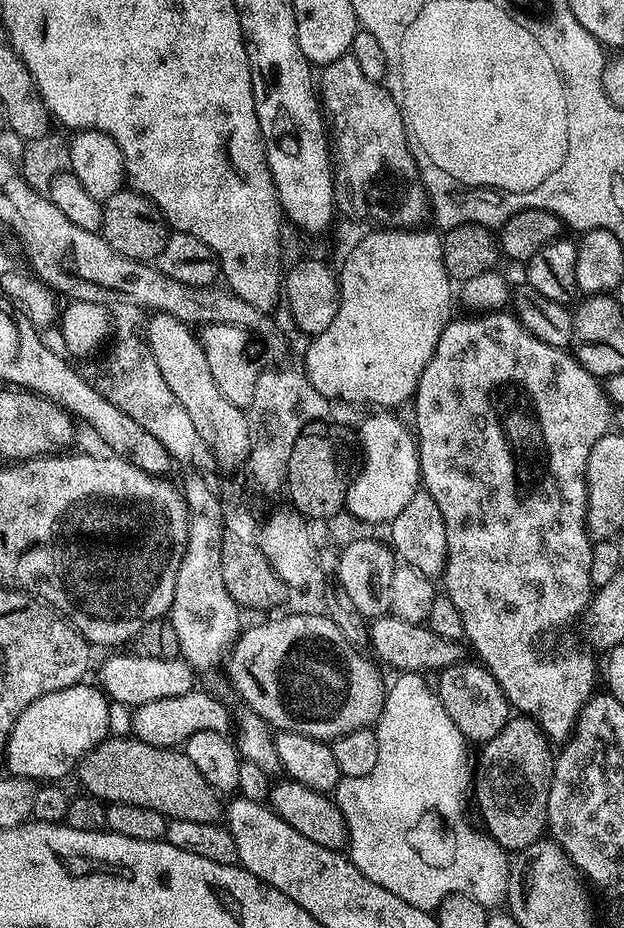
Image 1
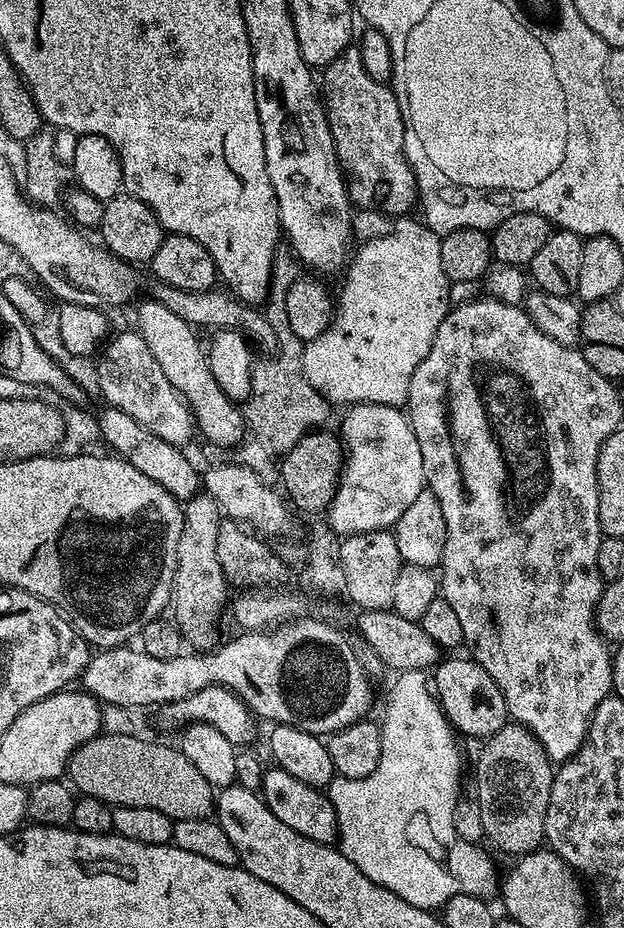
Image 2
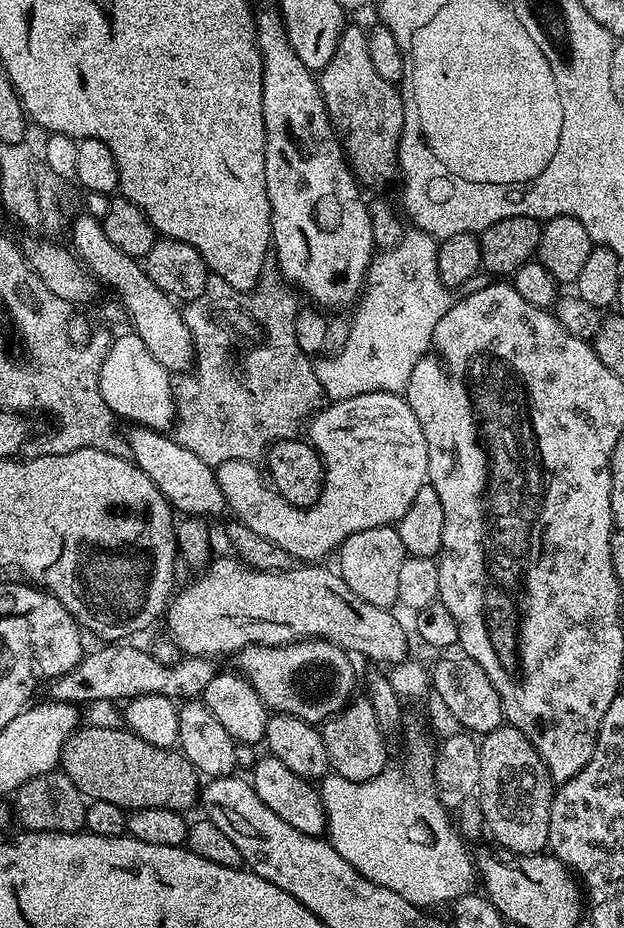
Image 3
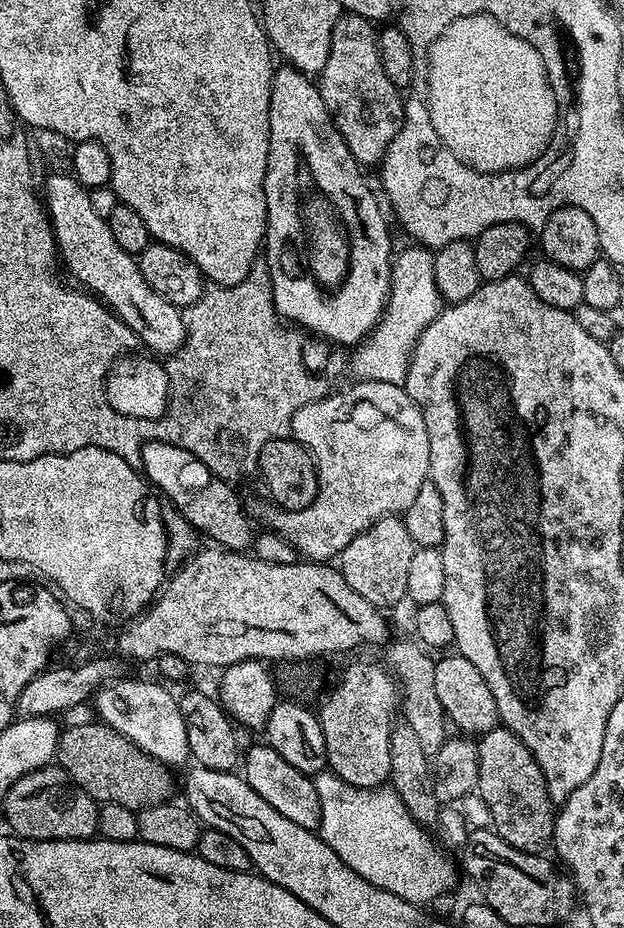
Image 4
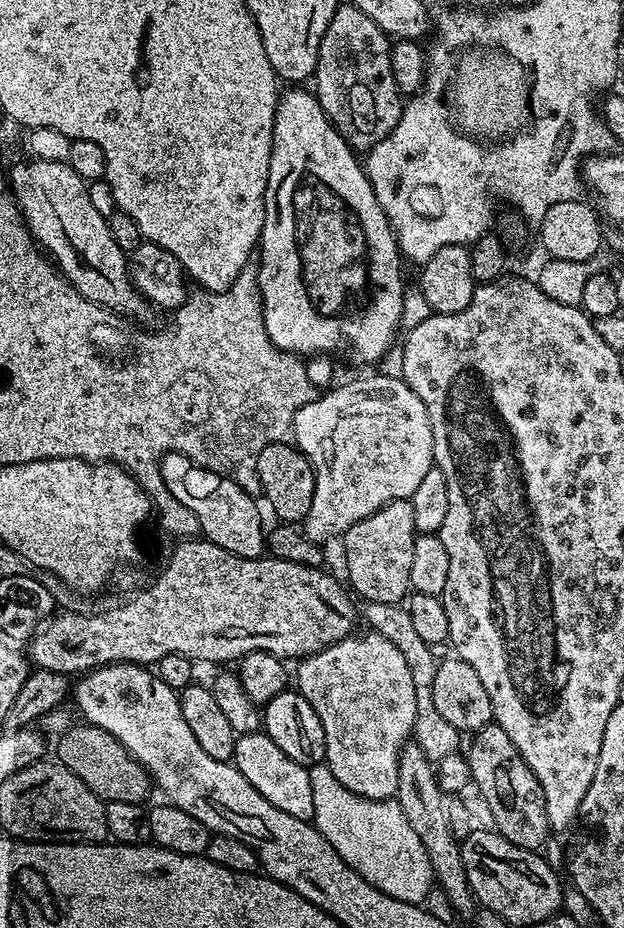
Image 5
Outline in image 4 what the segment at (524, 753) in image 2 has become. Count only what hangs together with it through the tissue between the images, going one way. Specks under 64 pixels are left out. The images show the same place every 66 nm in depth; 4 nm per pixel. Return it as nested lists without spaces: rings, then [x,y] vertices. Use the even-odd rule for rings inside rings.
[[[497,726],[479,737],[478,795],[485,800],[492,819],[491,827],[510,846],[520,852],[543,853],[552,843],[554,805],[548,797],[546,782],[530,750],[510,729]]]

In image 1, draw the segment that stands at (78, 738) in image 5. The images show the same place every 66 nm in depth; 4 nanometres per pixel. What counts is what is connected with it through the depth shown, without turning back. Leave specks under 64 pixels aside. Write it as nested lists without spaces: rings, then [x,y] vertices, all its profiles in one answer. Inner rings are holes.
[[[114,736],[105,738],[79,762],[80,784],[84,787],[81,789],[87,795],[96,796],[108,804],[146,806],[146,810],[158,810],[158,814],[168,820],[218,824],[225,819],[226,804],[221,793],[214,791],[210,782],[202,778],[202,773],[184,751]]]

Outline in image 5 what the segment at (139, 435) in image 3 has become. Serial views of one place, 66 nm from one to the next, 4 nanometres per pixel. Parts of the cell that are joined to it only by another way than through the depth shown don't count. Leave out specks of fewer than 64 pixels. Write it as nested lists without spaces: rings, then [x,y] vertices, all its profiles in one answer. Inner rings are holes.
[[[167,452],[160,459],[159,466],[168,492],[174,494],[174,498],[178,498],[178,502],[194,514],[194,518],[198,518],[203,539],[222,546],[222,550],[226,550],[238,558],[259,560],[265,555],[266,527],[264,528],[263,522],[260,521],[260,508],[256,505],[257,497],[246,494],[246,490],[242,490],[242,486],[235,484],[229,476],[220,476],[217,472],[210,471],[209,468],[192,466],[189,467],[189,472],[184,472],[186,461],[183,452]]]

